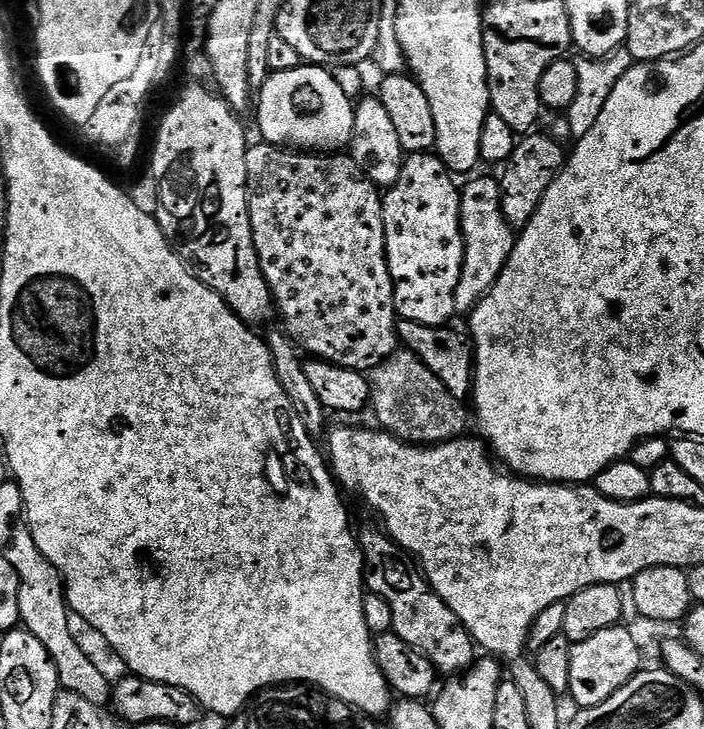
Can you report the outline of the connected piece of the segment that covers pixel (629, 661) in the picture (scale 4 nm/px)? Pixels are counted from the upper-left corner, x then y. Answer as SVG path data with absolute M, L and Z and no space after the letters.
M624 626L607 628L586 642L572 645L570 650L570 686L567 695L572 696L577 709L602 706L610 694L618 694L626 682L630 682L641 671L640 644L624 629Z

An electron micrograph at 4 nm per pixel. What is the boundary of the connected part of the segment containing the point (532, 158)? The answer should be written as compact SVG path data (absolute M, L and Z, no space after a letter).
M540 130L524 134L516 141L514 154L510 154L508 163L503 165L499 173L500 193L502 194L502 212L506 222L513 229L522 230L534 218L546 190L560 177L566 163L566 148L561 141L551 134L543 136Z

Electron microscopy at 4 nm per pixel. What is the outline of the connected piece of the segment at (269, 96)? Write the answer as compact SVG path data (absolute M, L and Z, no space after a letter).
M301 66L285 72L274 72L268 81L258 91L260 97L260 132L269 144L281 146L308 146L313 144L313 149L328 154L339 144L347 145L352 139L354 130L354 114L356 109L354 101L344 93L342 86L338 86L335 75L324 66Z

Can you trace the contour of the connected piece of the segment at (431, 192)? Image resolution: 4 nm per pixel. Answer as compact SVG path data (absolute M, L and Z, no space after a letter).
M435 151L430 152L414 152L405 159L398 182L392 185L383 193L384 201L384 233L386 234L386 254L388 255L388 265L390 266L390 274L394 282L394 290L396 291L396 310L400 320L409 320L410 322L418 322L426 326L434 326L435 328L447 325L451 316L457 315L454 306L454 294L458 290L458 282L462 274L462 262L464 261L464 235L462 234L462 226L460 225L460 194L461 189L456 188L453 173L449 172Z

